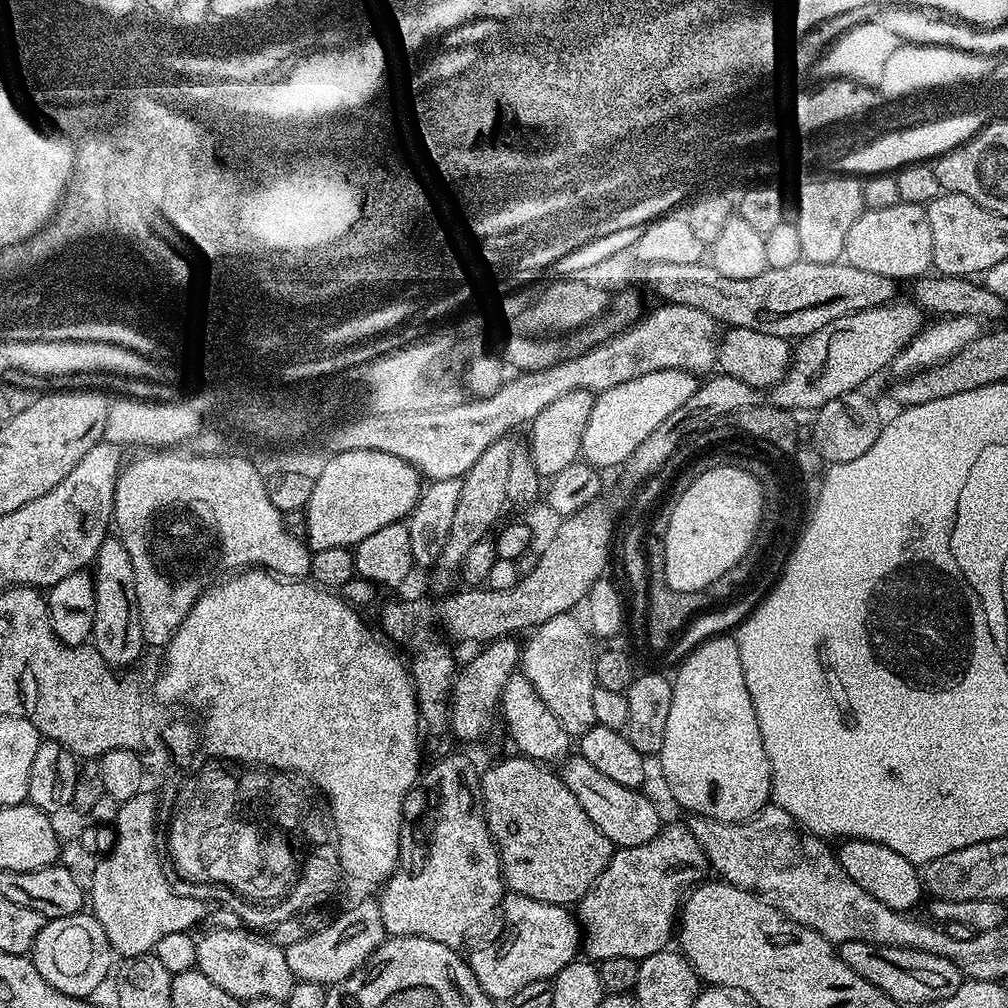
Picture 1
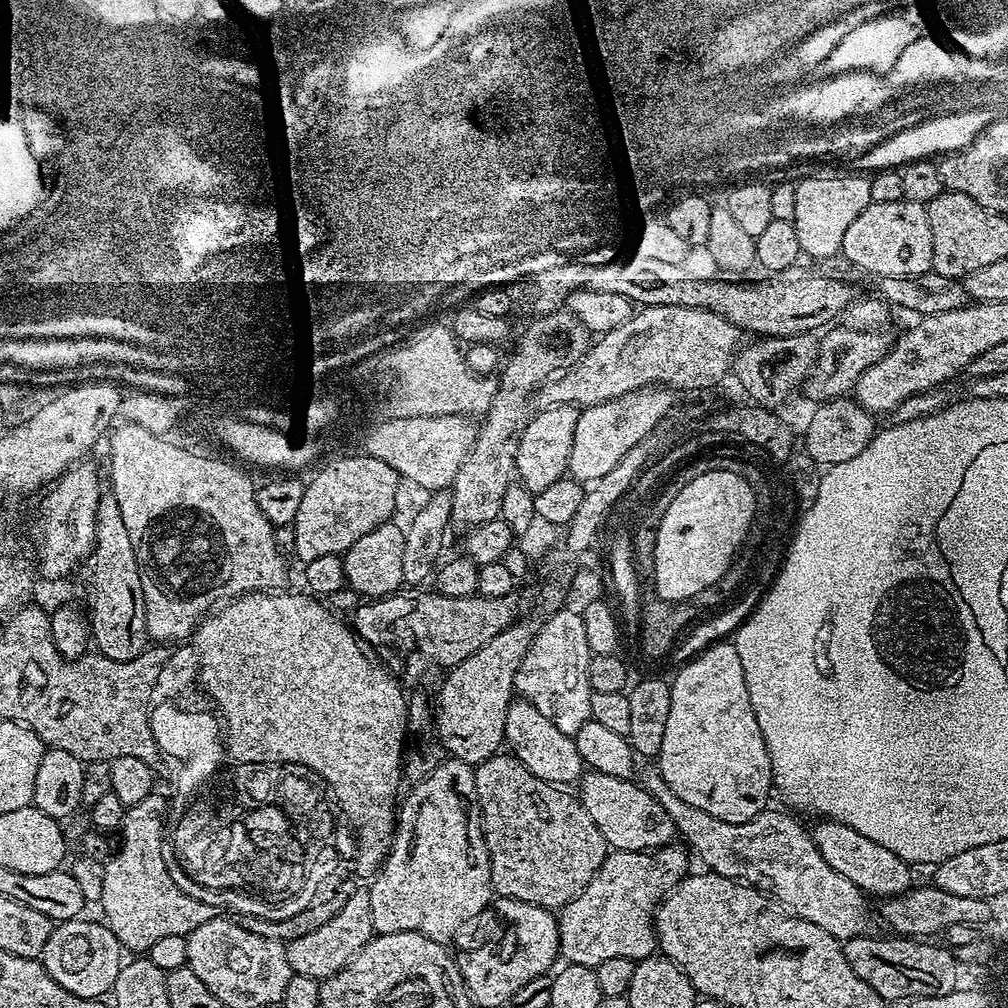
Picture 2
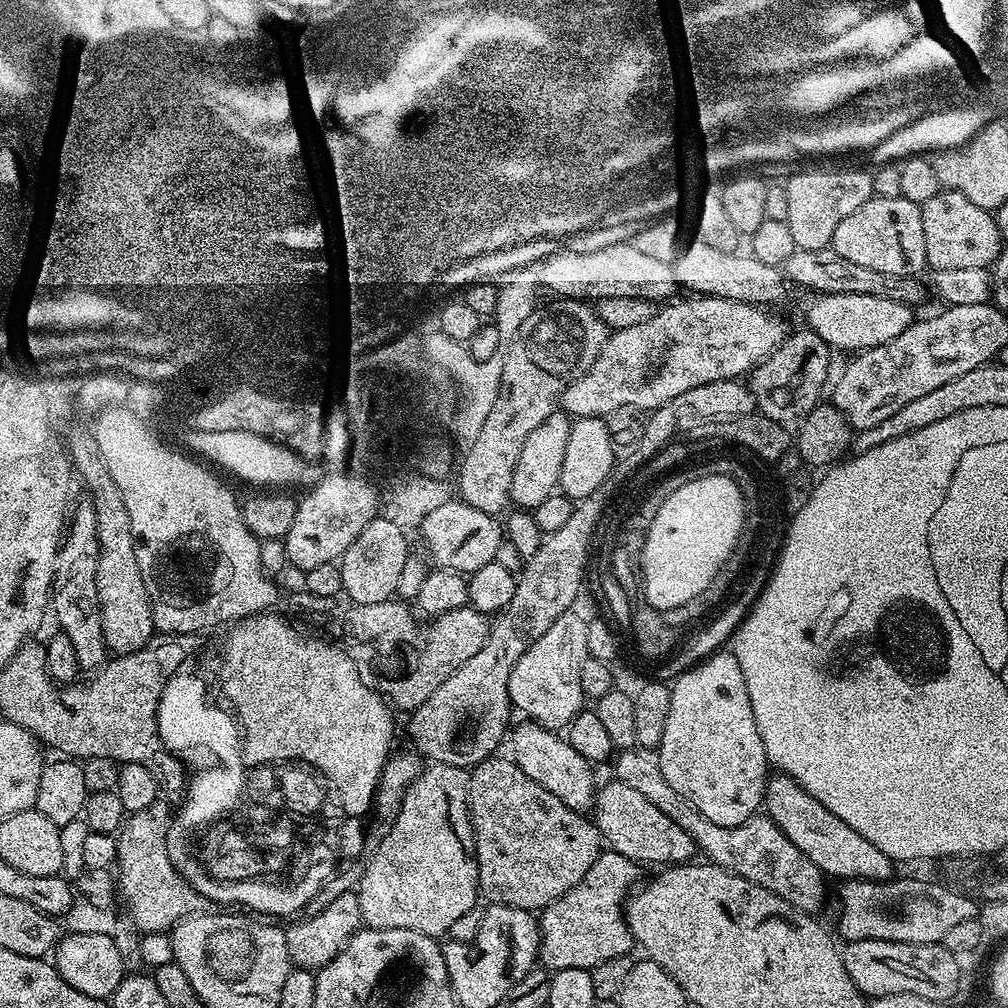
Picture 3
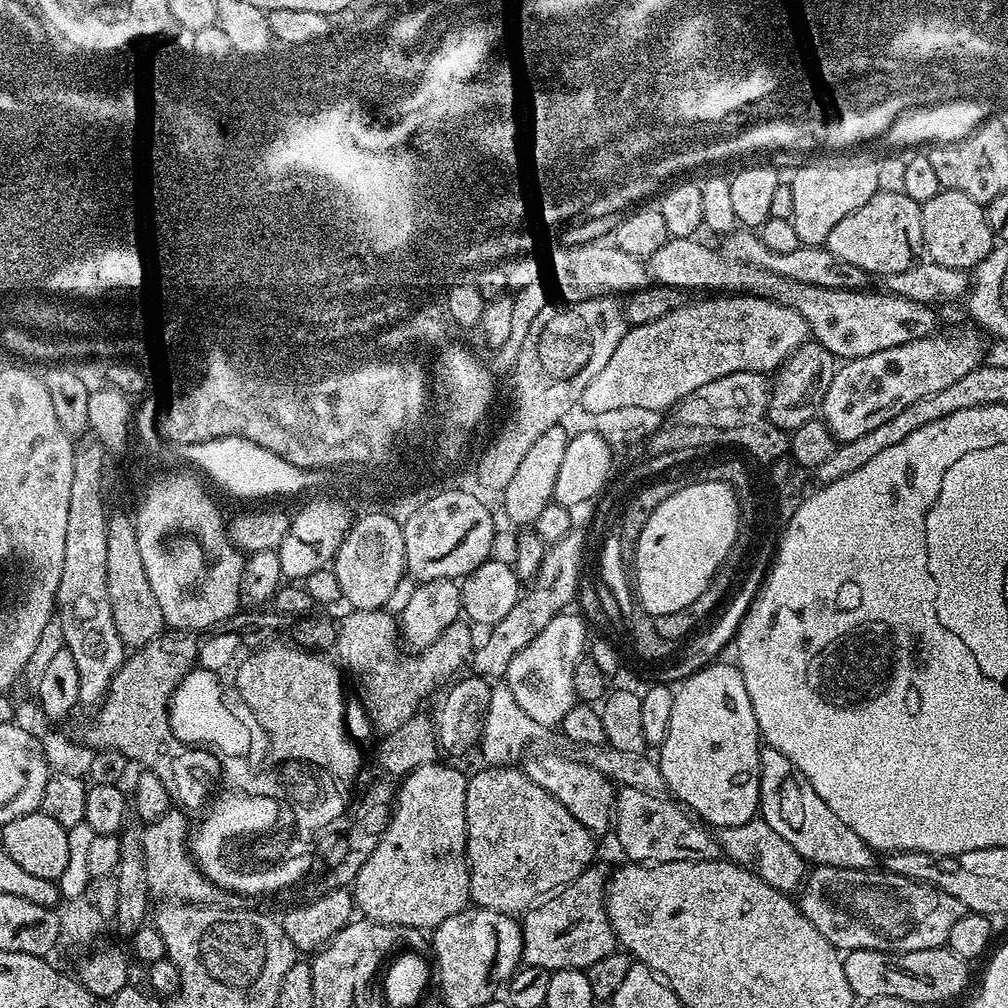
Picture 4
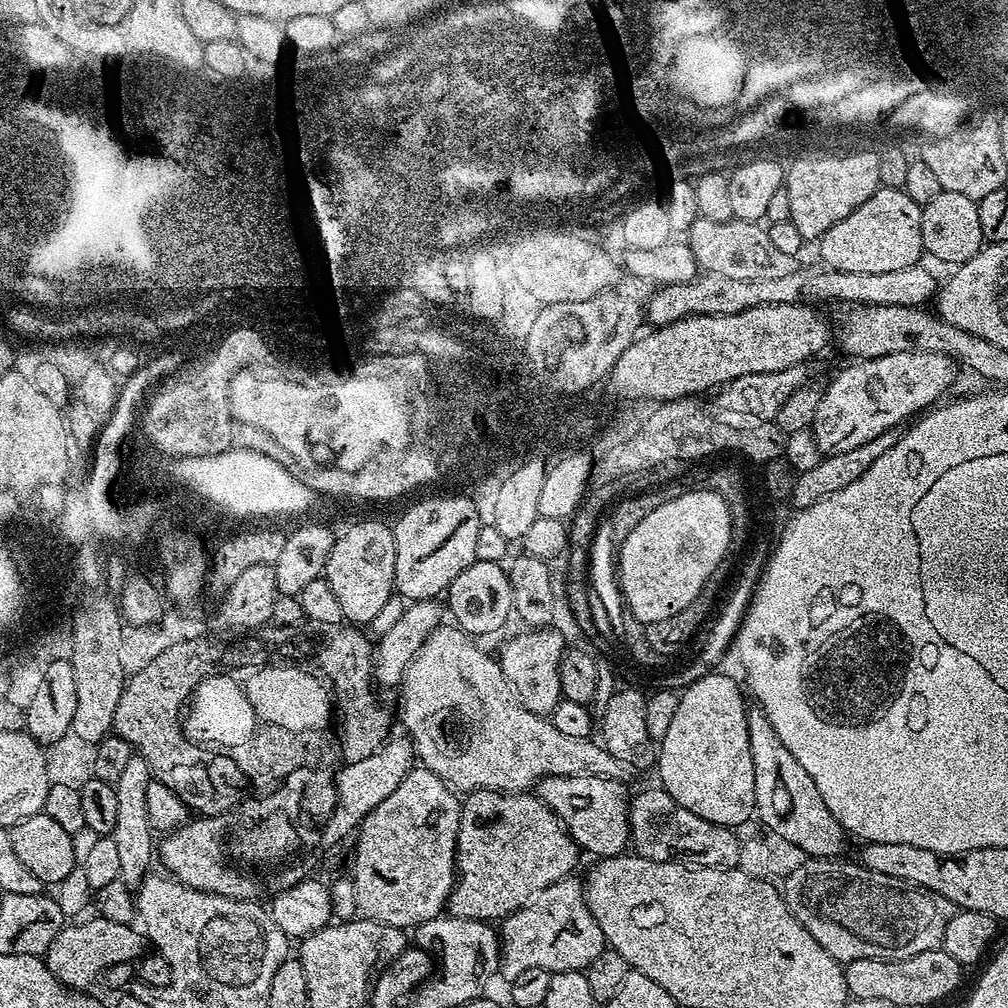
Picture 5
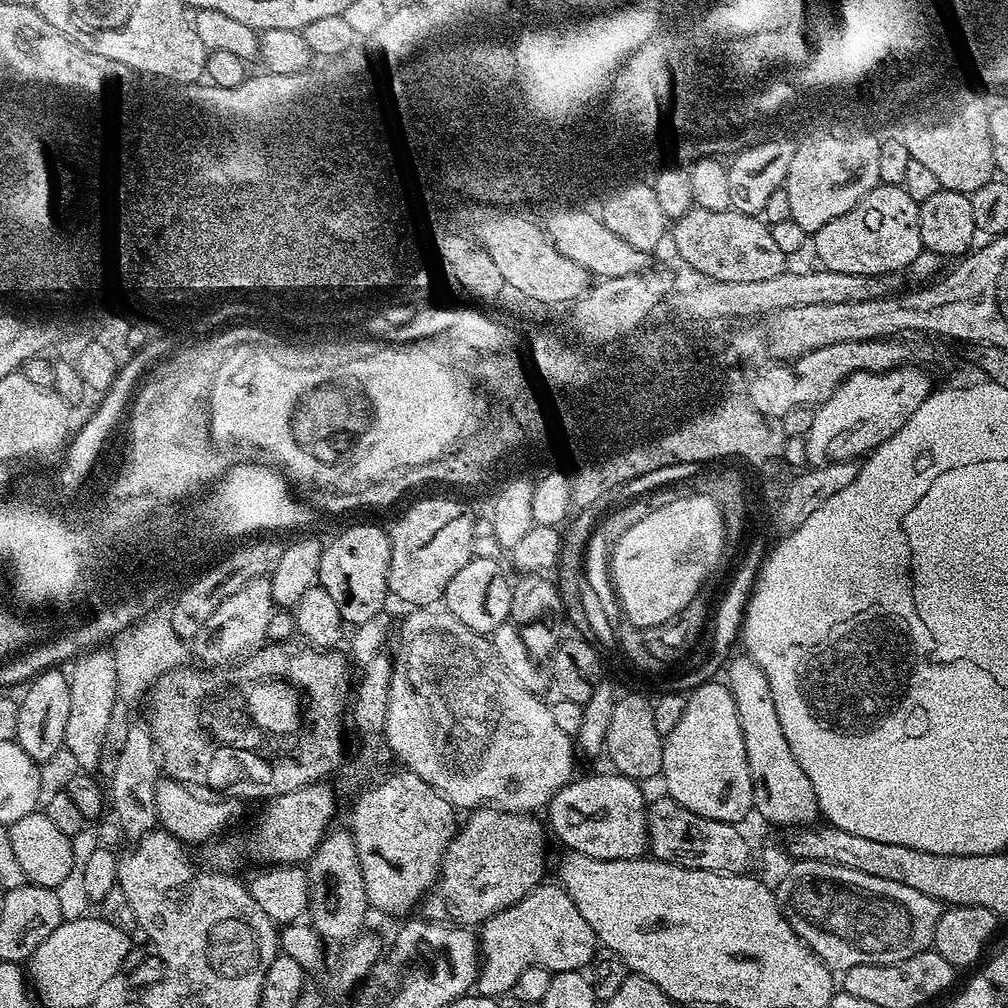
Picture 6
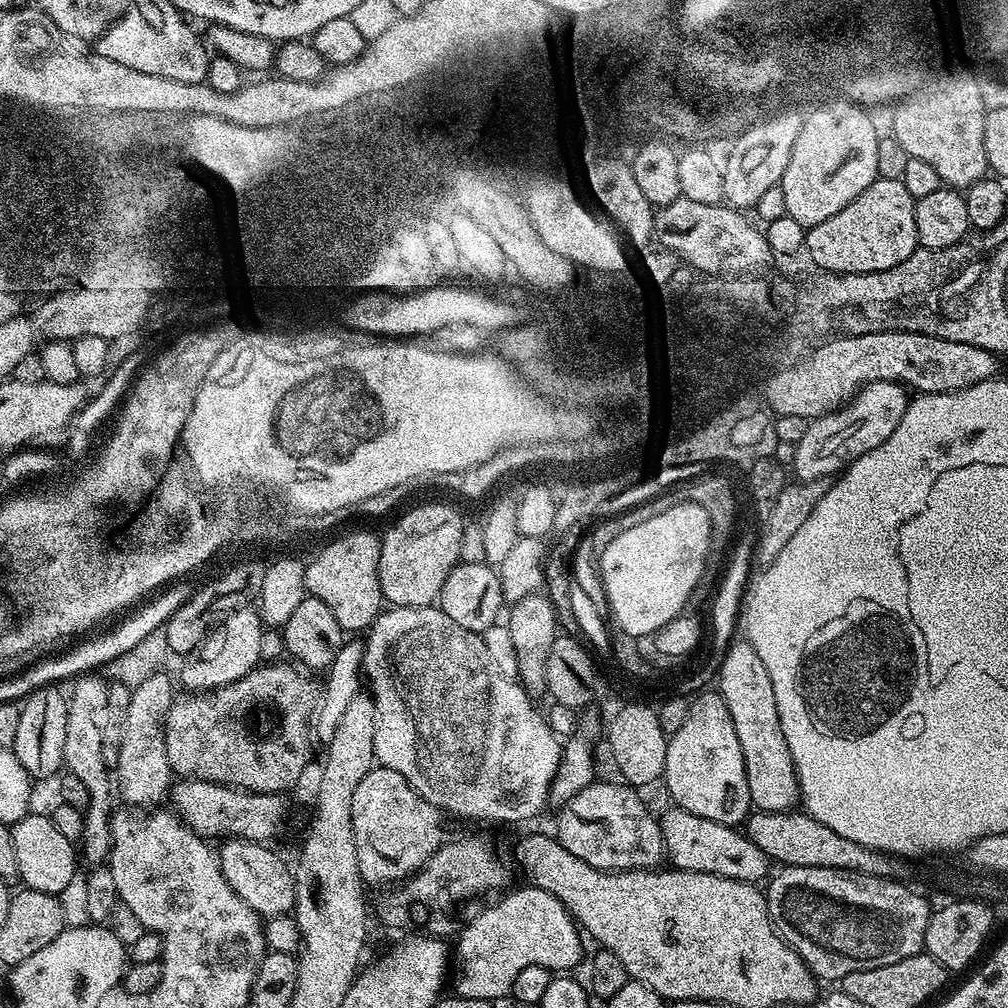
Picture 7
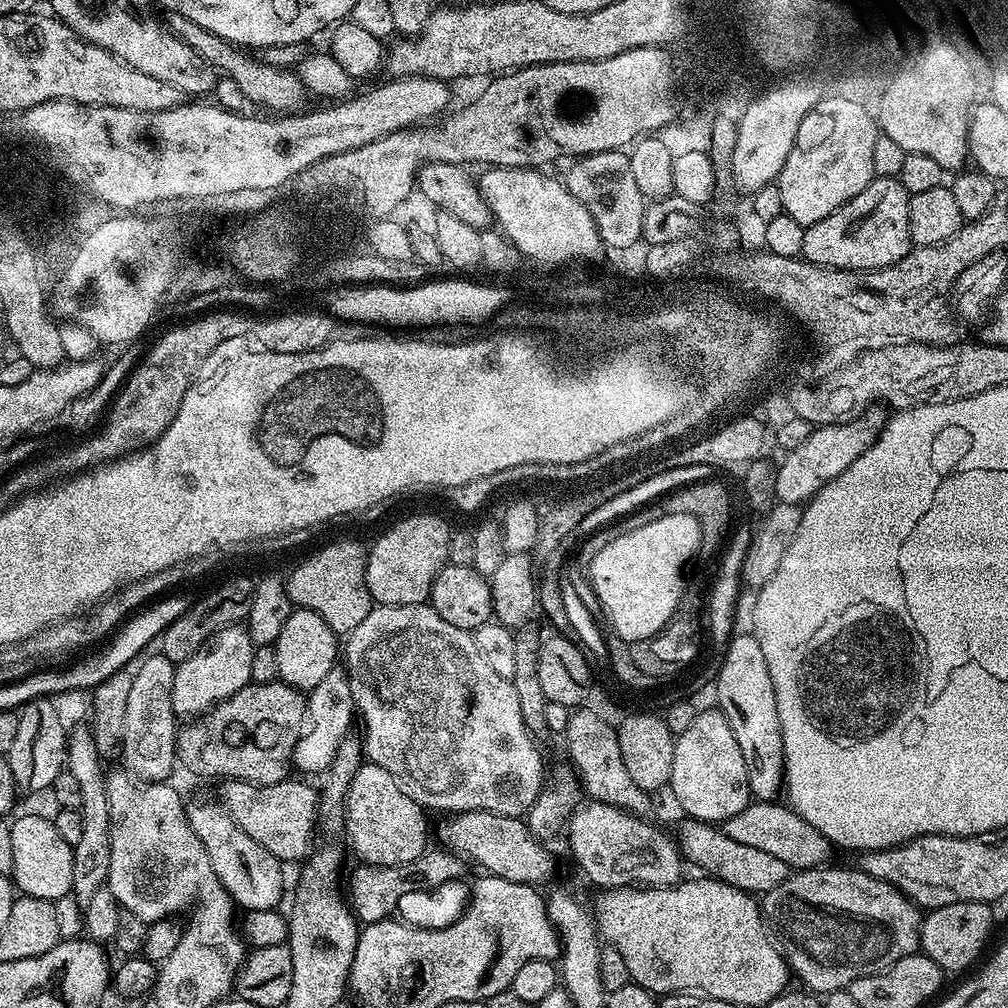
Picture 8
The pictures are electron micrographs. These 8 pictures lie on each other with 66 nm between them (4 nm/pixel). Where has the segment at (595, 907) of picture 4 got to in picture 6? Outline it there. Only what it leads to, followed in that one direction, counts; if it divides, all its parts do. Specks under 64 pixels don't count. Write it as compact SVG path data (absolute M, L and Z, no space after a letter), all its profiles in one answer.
M545 882L514 906L485 920L478 932L478 947L482 959L475 991L481 996L499 998L511 993L518 974L530 970L530 966L542 966L553 974L581 971L598 951L598 941L568 891L559 883Z

